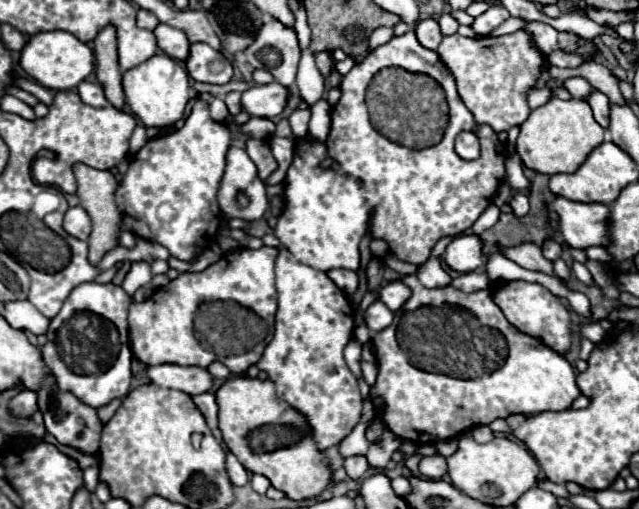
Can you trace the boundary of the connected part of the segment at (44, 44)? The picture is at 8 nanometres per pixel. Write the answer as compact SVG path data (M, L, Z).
M55 30L55 32L41 32L35 34L29 44L21 50L21 68L37 80L41 86L51 90L71 90L77 88L93 72L95 56L87 44L75 38L69 32Z

